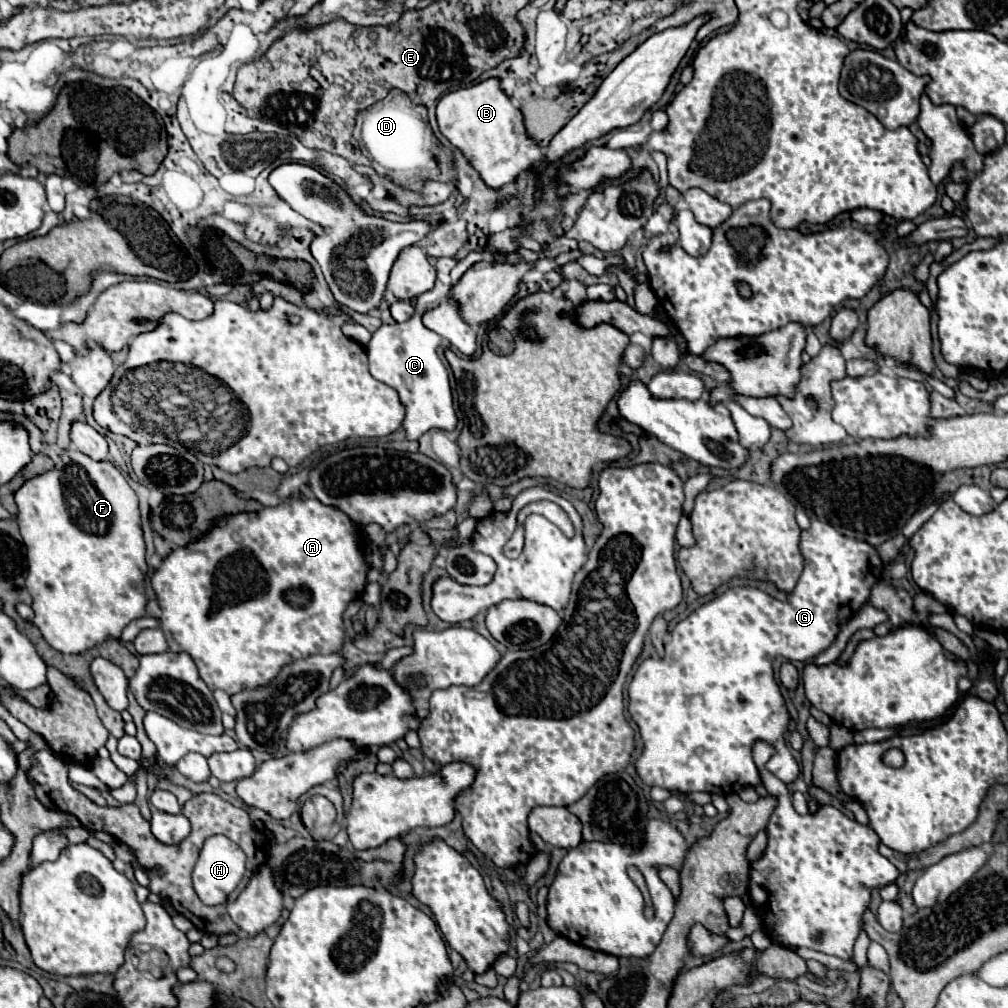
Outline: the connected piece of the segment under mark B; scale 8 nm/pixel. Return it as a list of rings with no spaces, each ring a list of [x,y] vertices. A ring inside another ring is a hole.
[[[486,79],[478,85],[444,95],[436,109],[440,133],[462,151],[468,163],[480,173],[486,187],[498,191],[506,183],[518,179],[520,173],[542,163],[544,155],[524,129],[524,119],[510,97],[500,89],[498,79]]]

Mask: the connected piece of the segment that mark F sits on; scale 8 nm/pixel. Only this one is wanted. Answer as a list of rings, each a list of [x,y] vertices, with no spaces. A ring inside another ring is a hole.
[[[70,449],[66,453],[62,453],[60,457],[60,465],[56,465],[54,469],[36,475],[32,479],[28,479],[18,491],[16,491],[16,505],[18,505],[18,525],[20,525],[20,533],[22,533],[22,541],[26,545],[26,559],[28,559],[28,575],[26,575],[26,587],[28,593],[32,595],[34,603],[34,619],[32,623],[42,631],[46,643],[50,647],[54,647],[60,653],[84,653],[100,643],[104,643],[106,639],[120,639],[122,629],[138,617],[144,617],[144,609],[146,609],[146,593],[144,593],[144,573],[146,573],[146,545],[144,545],[144,537],[142,537],[142,529],[140,529],[140,507],[138,507],[138,497],[132,491],[132,487],[126,483],[124,475],[108,461],[92,461],[90,457],[86,457],[84,453]]]

